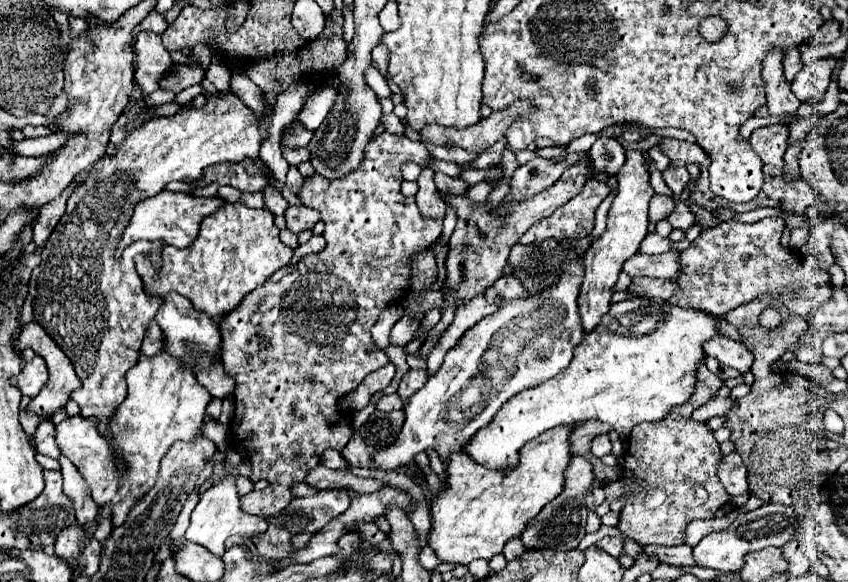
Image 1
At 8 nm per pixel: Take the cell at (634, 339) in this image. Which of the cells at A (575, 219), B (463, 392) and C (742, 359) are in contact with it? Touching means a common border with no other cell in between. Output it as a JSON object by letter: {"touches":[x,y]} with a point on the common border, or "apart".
{"A":"apart","B":{"touches":[530,387]},"C":{"touches":[707,342]}}

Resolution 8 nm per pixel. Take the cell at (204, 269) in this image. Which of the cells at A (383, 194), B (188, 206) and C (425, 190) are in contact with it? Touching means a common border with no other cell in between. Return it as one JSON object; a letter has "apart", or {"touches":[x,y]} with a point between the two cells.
{"A":{"touches":[231,310]},"B":{"touches":[198,231]},"C":"apart"}

